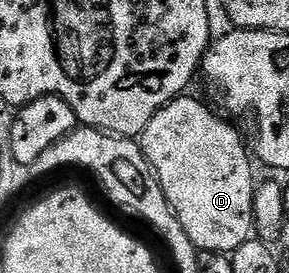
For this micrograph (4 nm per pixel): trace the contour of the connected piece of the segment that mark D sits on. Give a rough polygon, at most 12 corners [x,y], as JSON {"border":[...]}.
{"border":[[189,96],[139,144],[187,239],[231,255],[255,233],[254,162]]}

